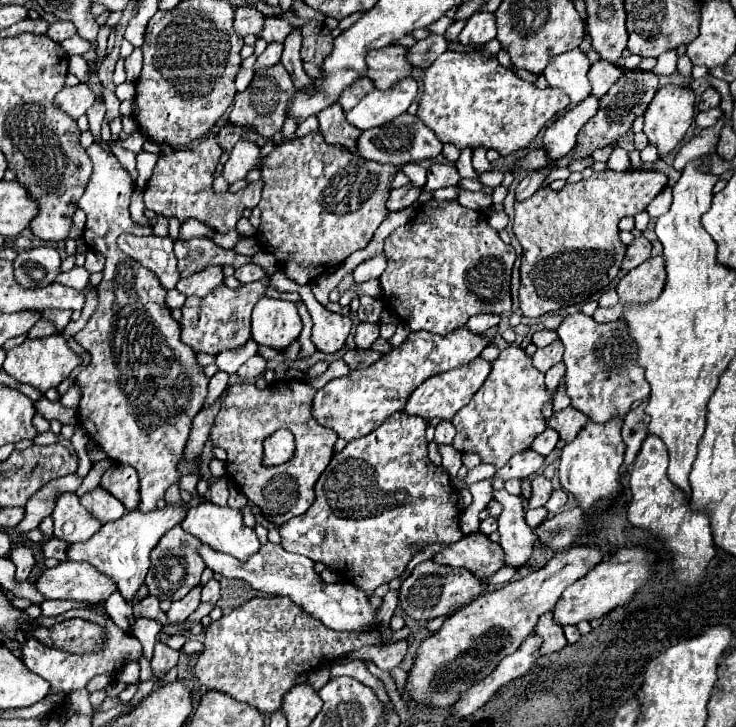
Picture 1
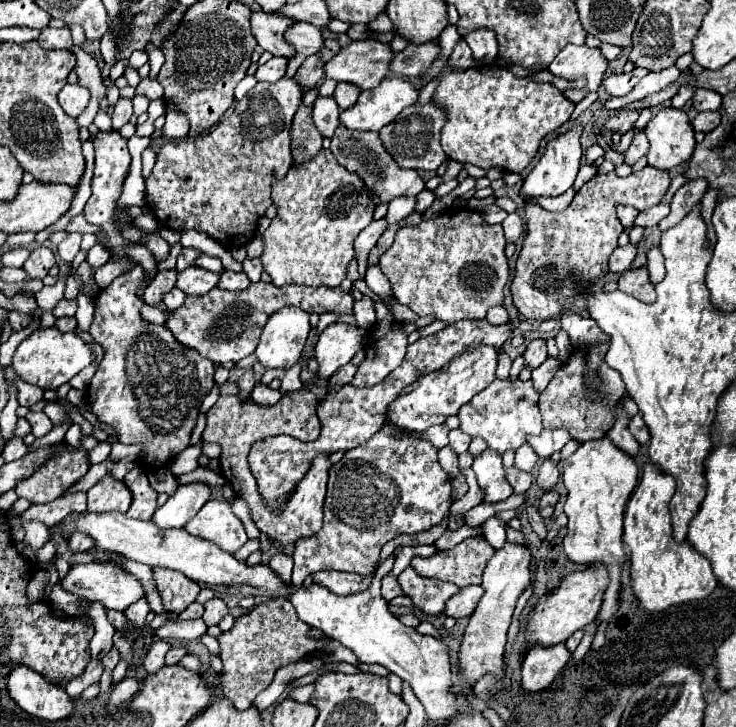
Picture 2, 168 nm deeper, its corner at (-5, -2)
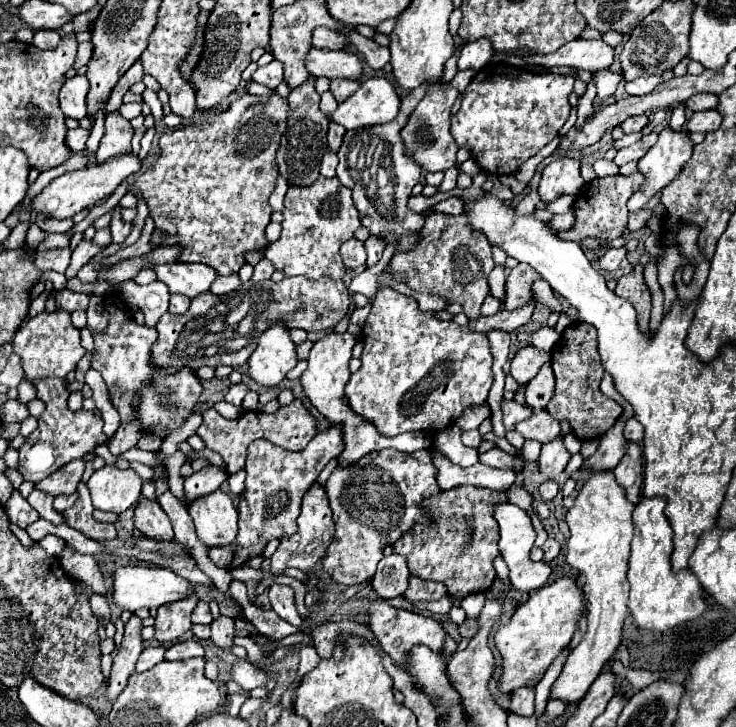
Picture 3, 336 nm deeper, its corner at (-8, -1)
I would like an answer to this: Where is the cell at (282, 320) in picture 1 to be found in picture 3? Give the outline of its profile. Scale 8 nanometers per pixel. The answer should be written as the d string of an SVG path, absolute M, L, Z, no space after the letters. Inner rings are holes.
M276 321L258 339L258 347L252 353L252 357L248 359L248 375L264 387L276 387L286 377L286 373L296 367L296 363L298 363L298 355L296 355L296 345L290 339L290 329L286 329L286 325L282 325L282 321Z

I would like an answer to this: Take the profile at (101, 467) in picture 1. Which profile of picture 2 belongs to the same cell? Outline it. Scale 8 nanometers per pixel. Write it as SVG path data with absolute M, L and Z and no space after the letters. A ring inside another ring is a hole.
M84 492L67 494L52 502L33 504L21 516L25 520L41 520L47 528L59 524L71 512L85 512L87 510L87 496Z

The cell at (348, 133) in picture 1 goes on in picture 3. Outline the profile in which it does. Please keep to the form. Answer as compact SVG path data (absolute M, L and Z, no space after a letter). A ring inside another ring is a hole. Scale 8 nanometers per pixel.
M426 81L426 85L412 89L402 99L402 111L394 121L346 131L342 147L338 151L340 163L336 167L336 177L342 181L342 185L352 189L354 205L362 213L362 225L368 227L372 235L386 237L388 243L398 241L400 243L398 249L410 249L420 237L420 229L424 225L424 217L418 213L412 213L406 207L412 187L420 181L420 165L406 155L402 139L398 135L400 135L400 129L406 125L408 115L414 111L418 101L426 95L430 85L434 83Z

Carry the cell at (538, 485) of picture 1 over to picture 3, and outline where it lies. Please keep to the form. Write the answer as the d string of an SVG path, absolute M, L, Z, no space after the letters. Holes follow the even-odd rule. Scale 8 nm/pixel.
M554 439L550 443L544 443L540 459L538 459L540 473L546 477L560 475L560 473L564 473L568 459L570 459L570 453L566 451L562 439Z

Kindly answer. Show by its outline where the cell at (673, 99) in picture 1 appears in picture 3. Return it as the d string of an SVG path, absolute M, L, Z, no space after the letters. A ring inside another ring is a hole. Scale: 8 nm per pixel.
M664 127L658 143L638 161L638 171L646 175L646 183L628 199L628 211L642 209L654 193L666 187L694 153L694 143L688 131L674 131Z

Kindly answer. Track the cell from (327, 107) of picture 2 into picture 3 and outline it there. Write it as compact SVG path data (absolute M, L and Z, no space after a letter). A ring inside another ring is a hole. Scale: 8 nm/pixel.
M330 121L330 127L328 127L328 147L330 147L332 151L338 151L340 143L342 143L342 135L344 135L344 131L346 131L346 129L344 129L342 125Z

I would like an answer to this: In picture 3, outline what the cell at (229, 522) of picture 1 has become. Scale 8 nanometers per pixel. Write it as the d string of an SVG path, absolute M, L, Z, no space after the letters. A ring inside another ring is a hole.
M214 491L200 497L188 507L196 525L196 535L206 547L230 545L238 533L238 511L232 497L224 491Z

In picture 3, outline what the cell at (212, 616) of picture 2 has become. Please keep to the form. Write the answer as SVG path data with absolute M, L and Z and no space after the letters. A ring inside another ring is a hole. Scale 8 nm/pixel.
M220 615L218 619L214 619L210 623L210 629L212 629L212 641L216 645L220 645L222 649L230 649L232 647L232 639L234 639L234 619L226 617L226 615Z

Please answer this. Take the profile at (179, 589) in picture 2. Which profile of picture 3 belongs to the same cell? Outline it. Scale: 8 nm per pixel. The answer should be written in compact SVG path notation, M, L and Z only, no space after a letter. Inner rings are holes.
M184 597L182 601L174 601L170 605L162 605L156 615L156 635L154 639L160 643L180 639L190 629L190 613L196 607L198 597Z

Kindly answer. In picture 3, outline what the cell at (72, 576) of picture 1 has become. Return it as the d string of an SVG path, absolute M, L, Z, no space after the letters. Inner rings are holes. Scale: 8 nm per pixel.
M126 565L112 573L112 599L120 609L126 609L132 613L142 607L152 609L152 607L160 607L160 605L184 599L190 593L192 593L192 585L186 579L182 579L180 575L176 575L172 569Z

